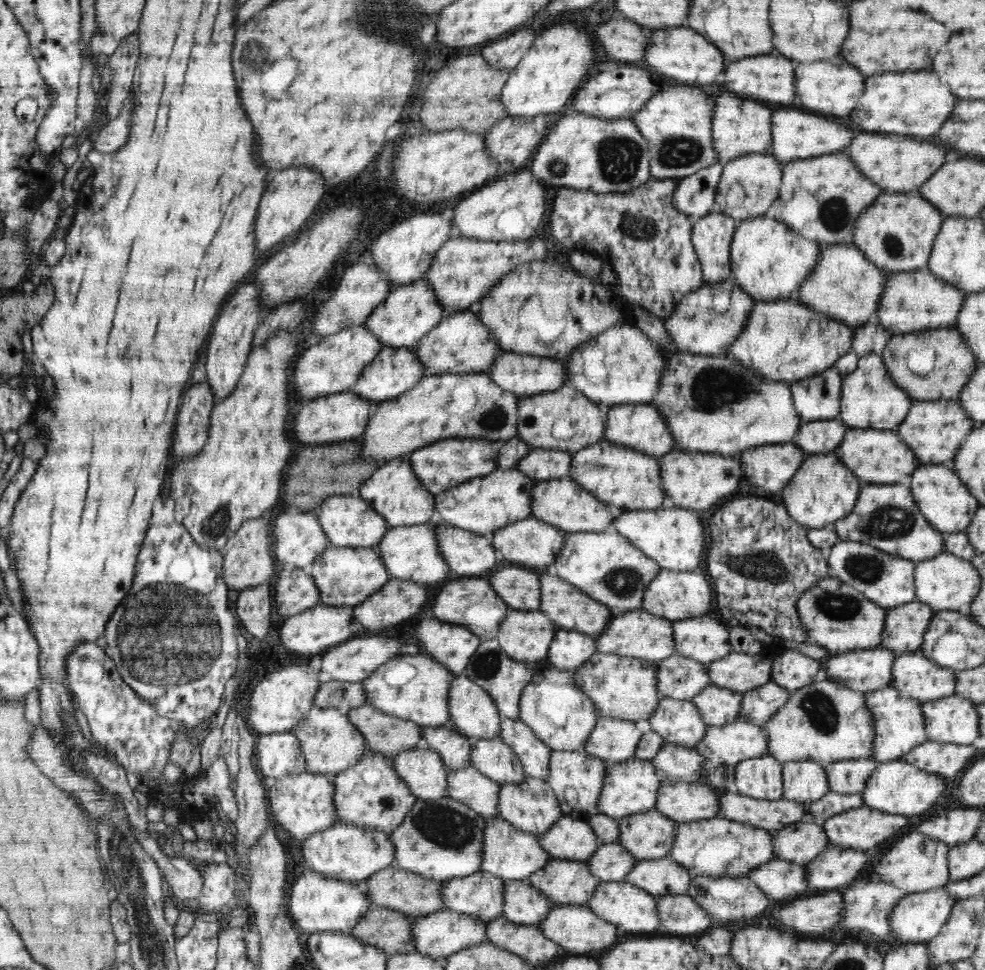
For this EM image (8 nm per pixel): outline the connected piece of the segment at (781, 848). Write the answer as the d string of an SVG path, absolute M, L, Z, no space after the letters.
M809 819L770 833L774 840L775 857L796 865L805 866L830 844L822 824Z

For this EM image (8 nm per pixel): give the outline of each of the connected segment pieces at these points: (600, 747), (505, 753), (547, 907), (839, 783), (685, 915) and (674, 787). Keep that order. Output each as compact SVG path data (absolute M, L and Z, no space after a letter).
M602 716L582 749L594 758L615 764L633 757L642 735L635 722Z
M499 736L488 740L470 738L469 743L471 744L469 752L471 765L479 770L483 776L499 784L519 783L526 778L518 756Z
M529 881L503 882L503 917L515 924L538 926L554 908Z
M870 759L841 760L825 766L829 791L848 795L864 792L879 762Z
M688 894L657 898L660 928L666 934L696 934L711 928L712 917Z
M662 779L655 810L680 823L690 823L720 816L719 792L702 782L686 783Z

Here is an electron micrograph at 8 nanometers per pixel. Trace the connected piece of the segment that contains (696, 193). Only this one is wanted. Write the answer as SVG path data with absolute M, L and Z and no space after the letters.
M718 162L678 180L673 205L688 216L692 224L716 210L715 196L722 171L723 164Z

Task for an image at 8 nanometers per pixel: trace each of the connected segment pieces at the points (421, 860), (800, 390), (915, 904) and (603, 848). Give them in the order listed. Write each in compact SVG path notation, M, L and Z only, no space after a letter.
M447 796L432 800L417 799L402 823L389 833L394 845L392 865L438 881L473 875L481 870L485 828L486 818L458 803L458 800Z
M851 350L840 356L832 368L789 385L795 409L803 422L839 418L842 379L854 372L859 358Z
M941 887L926 892L909 893L894 905L894 912L890 914L890 929L902 945L927 943L941 932L942 926L948 922L956 902L958 900Z
M617 843L600 845L586 863L602 883L624 881L637 860Z

